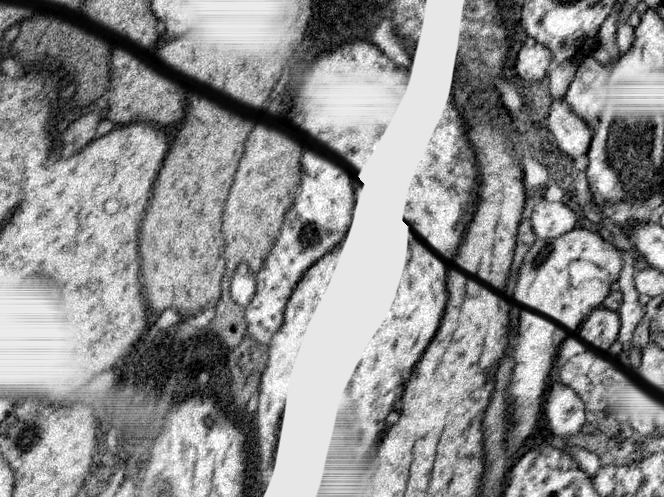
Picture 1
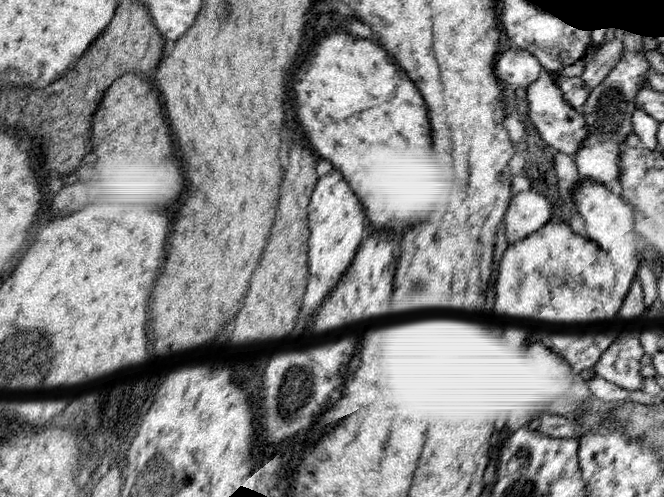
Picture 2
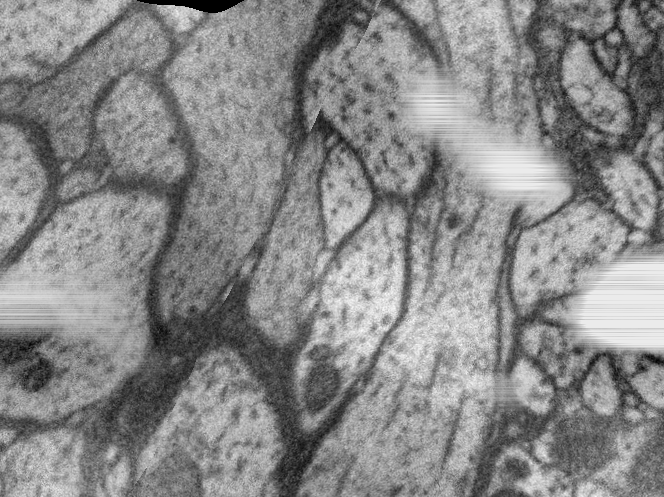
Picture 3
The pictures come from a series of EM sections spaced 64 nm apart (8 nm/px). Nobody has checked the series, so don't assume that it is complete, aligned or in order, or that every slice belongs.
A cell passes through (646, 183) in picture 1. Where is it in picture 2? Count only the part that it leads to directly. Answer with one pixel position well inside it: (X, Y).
(607, 113)

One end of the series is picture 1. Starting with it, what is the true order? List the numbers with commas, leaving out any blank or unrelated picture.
1, 2, 3

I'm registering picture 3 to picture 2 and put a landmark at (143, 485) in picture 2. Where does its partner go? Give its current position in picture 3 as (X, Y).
(167, 472)

